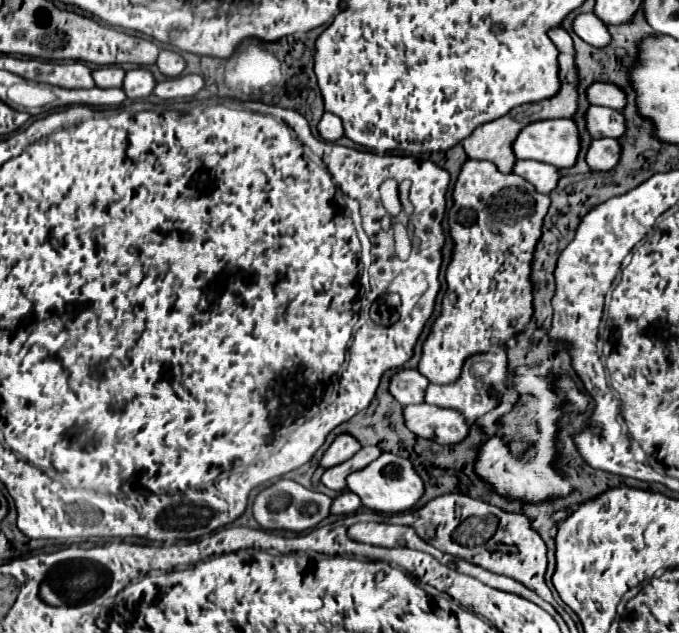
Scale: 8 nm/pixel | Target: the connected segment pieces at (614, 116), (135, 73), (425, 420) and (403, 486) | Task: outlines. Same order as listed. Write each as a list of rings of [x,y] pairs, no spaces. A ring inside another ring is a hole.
[[[590,106],[586,124],[592,138],[620,138],[626,132],[626,120],[622,112],[604,106]]]
[[[134,68],[126,72],[122,90],[130,100],[138,100],[138,98],[150,96],[154,86],[156,86],[156,80],[148,68]]]
[[[426,402],[406,406],[404,418],[410,432],[438,444],[458,444],[468,436],[468,422],[460,418],[460,412],[436,408]]]
[[[384,452],[380,458],[370,462],[366,468],[356,470],[348,476],[348,490],[358,494],[362,504],[374,512],[398,514],[398,512],[410,510],[422,498],[424,482],[418,476],[418,472],[414,470],[410,460],[390,454],[390,452]]]

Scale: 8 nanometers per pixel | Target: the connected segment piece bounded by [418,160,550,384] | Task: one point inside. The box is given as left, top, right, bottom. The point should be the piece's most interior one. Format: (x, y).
(496, 219)

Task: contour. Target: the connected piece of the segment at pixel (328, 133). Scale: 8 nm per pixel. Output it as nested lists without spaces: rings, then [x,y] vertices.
[[[324,112],[320,124],[318,124],[318,132],[324,140],[328,142],[336,142],[338,138],[342,138],[344,128],[342,128],[342,120],[330,112]]]

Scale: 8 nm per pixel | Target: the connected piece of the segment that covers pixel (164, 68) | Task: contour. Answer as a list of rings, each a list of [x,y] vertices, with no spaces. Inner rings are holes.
[[[162,50],[160,56],[158,56],[158,62],[156,66],[160,68],[160,72],[168,78],[174,78],[174,76],[180,76],[184,72],[184,58],[174,52],[174,50]]]

